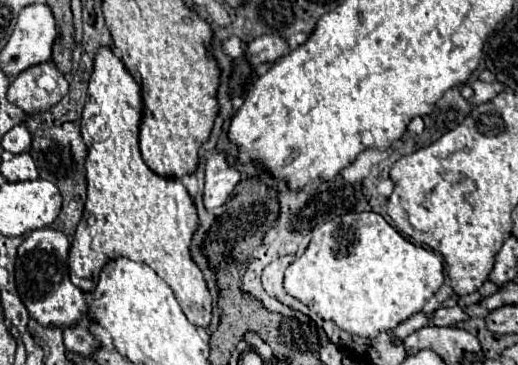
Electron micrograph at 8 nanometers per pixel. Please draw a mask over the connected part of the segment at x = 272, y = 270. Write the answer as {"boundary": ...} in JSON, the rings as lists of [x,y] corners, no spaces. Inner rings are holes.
{"boundary":[[[288,254],[288,256],[282,256],[282,258],[274,260],[272,264],[268,264],[268,266],[264,268],[264,272],[262,272],[262,286],[264,286],[264,290],[266,290],[272,298],[276,298],[276,300],[280,300],[282,304],[290,306],[290,308],[294,308],[294,310],[300,310],[300,312],[304,312],[305,315],[310,316],[310,308],[308,308],[308,306],[302,306],[302,302],[298,302],[296,298],[288,296],[288,294],[284,292],[284,286],[282,286],[284,268],[292,262],[292,258],[296,258],[296,256],[294,256],[294,254]]]}

